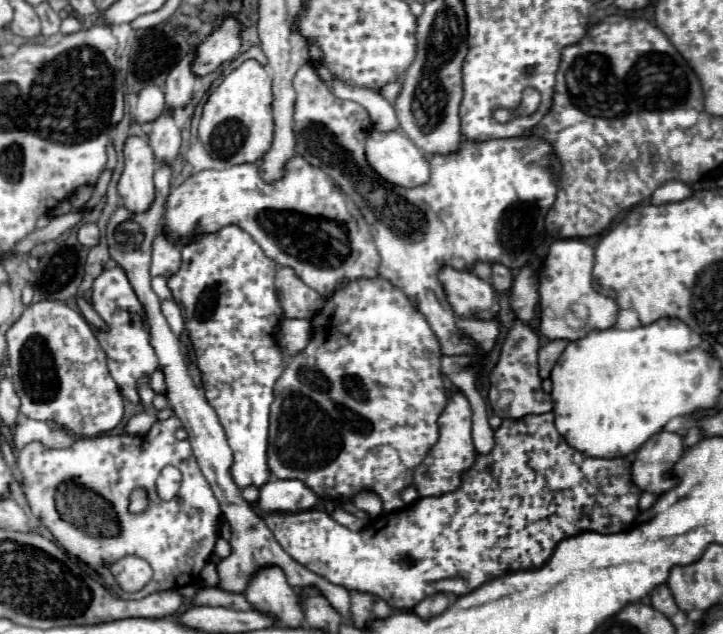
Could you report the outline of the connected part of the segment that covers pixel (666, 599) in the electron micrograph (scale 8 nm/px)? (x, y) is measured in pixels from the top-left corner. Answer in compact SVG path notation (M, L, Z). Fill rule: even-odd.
M661 584L661 586L657 586L653 590L651 606L655 610L659 610L661 614L665 614L667 618L671 618L677 612L677 604L675 604L675 600L673 600L673 596L671 596L671 592L669 592L669 588L665 584Z

